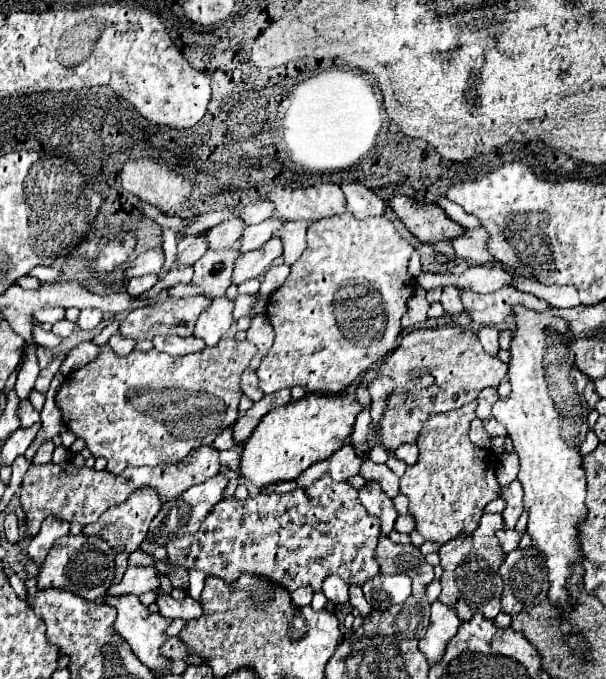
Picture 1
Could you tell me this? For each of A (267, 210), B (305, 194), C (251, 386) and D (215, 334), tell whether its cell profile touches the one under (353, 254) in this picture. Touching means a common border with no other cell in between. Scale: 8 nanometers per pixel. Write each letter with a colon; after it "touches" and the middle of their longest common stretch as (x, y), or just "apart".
A: apart
B: touches (328, 217)
C: touches (258, 383)
D: apart

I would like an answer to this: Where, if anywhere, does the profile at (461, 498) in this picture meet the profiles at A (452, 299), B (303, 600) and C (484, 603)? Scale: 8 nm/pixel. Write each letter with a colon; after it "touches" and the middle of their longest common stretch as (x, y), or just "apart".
A: apart
B: apart
C: touches (465, 534)

